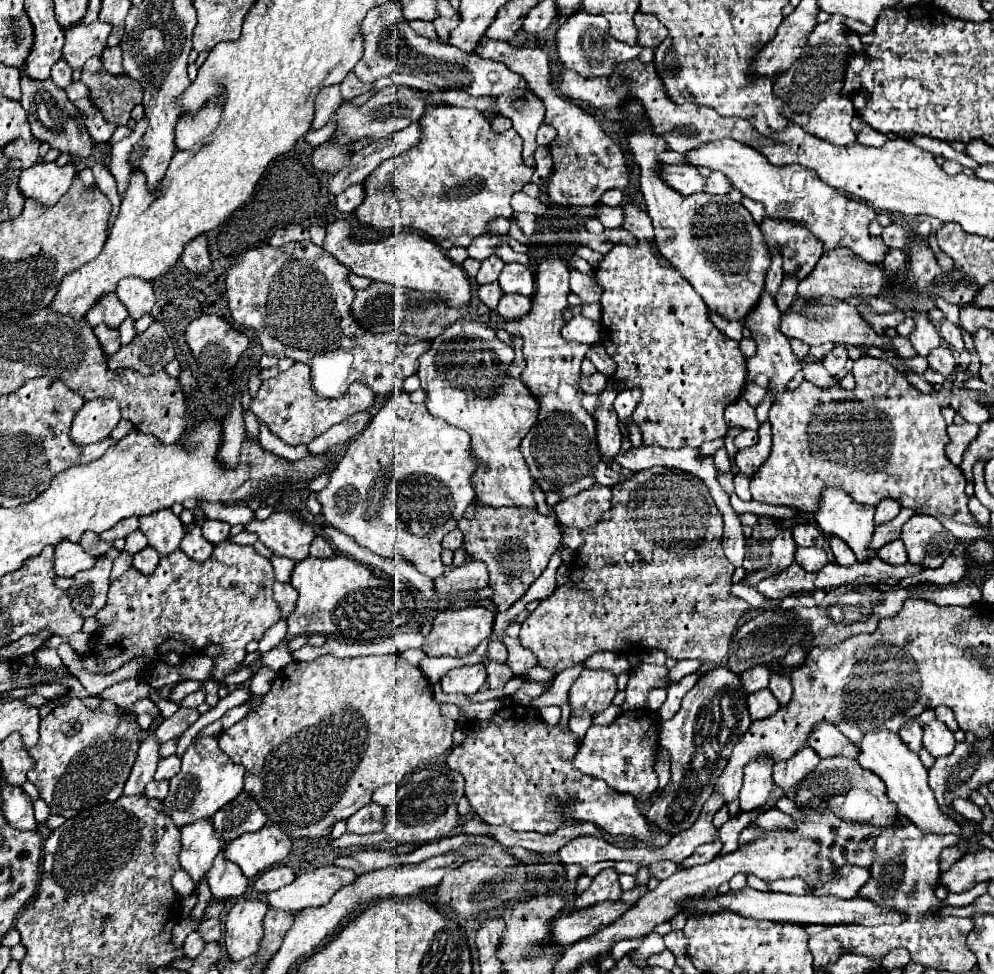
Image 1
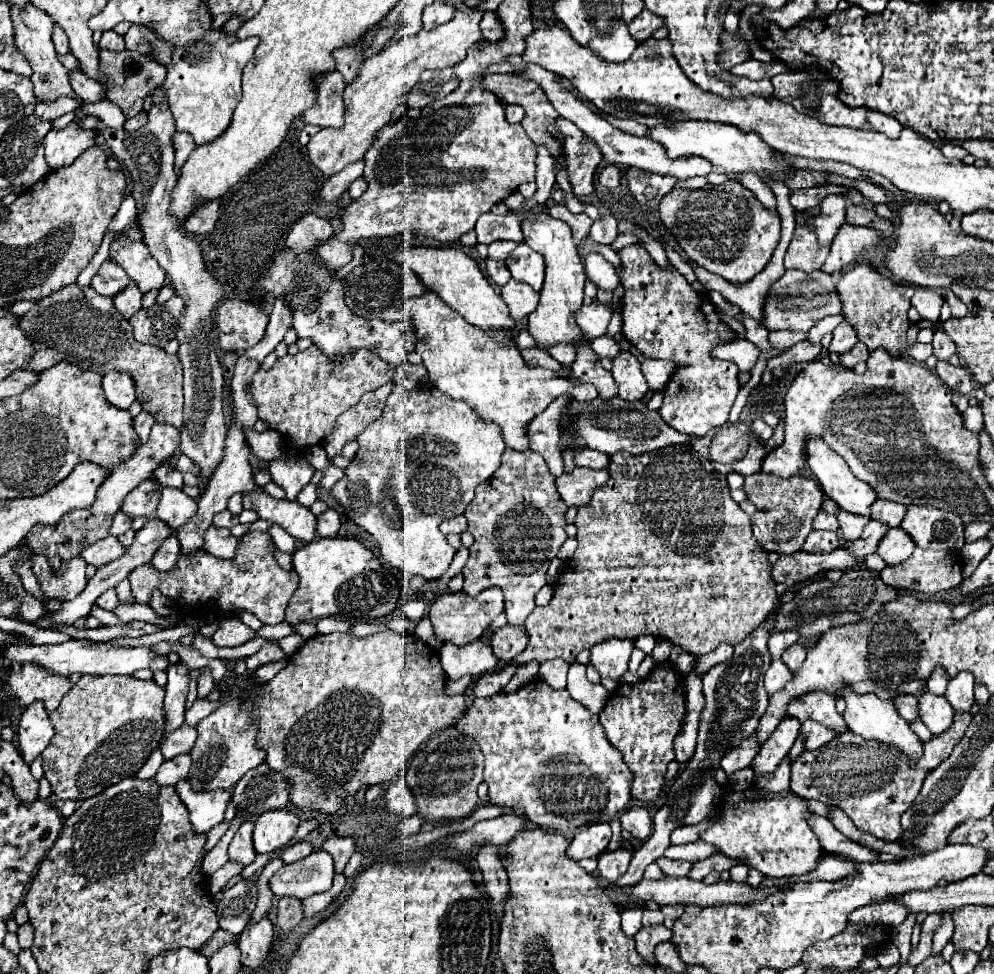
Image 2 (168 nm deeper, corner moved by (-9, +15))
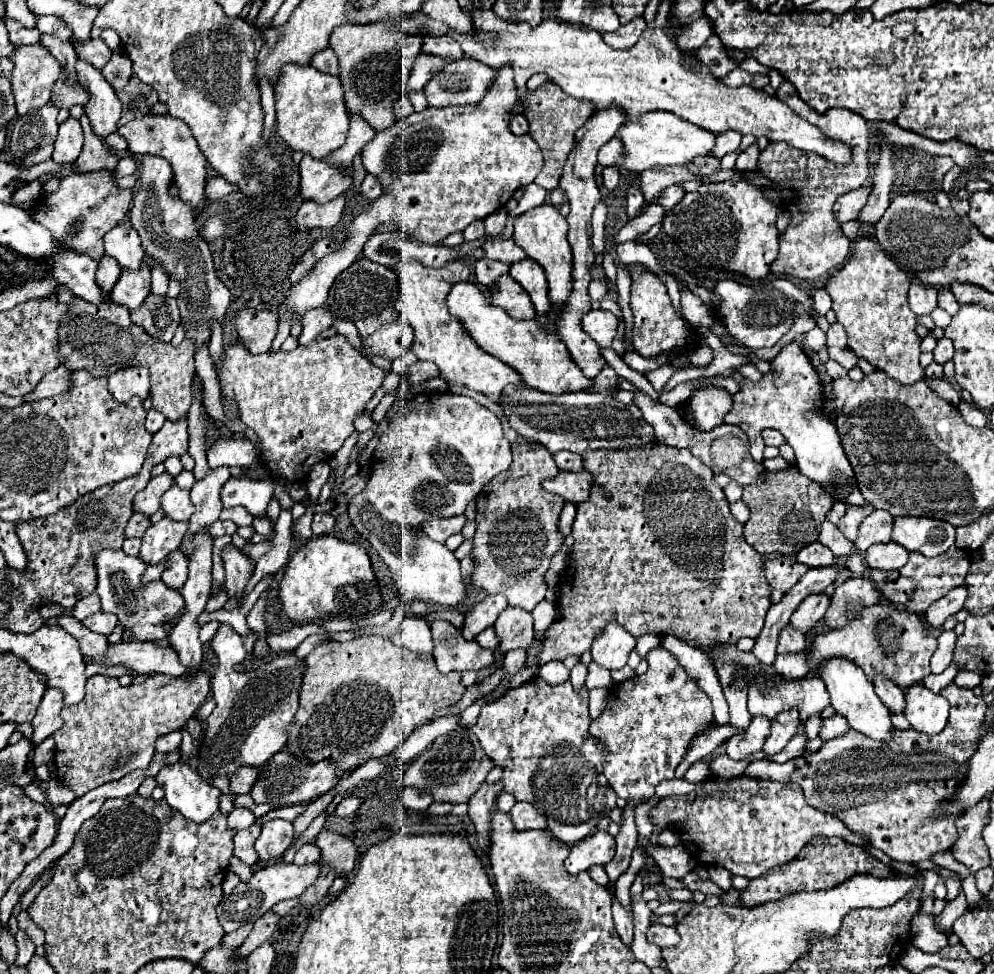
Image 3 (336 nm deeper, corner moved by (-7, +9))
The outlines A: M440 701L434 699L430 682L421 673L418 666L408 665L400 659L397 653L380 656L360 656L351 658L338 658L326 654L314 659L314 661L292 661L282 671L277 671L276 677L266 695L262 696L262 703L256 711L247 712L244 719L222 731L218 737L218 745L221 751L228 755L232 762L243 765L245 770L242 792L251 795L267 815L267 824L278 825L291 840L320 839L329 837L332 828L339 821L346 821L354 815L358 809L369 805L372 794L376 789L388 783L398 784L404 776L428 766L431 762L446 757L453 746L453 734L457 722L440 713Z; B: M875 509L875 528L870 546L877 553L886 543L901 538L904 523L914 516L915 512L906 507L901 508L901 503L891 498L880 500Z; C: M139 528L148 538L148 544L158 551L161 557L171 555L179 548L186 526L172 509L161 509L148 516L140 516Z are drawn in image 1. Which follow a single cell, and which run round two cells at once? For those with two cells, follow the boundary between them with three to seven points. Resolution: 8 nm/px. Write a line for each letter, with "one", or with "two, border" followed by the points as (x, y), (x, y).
A: one
B: two, border (901, 508), (891, 519), (875, 524)
C: one

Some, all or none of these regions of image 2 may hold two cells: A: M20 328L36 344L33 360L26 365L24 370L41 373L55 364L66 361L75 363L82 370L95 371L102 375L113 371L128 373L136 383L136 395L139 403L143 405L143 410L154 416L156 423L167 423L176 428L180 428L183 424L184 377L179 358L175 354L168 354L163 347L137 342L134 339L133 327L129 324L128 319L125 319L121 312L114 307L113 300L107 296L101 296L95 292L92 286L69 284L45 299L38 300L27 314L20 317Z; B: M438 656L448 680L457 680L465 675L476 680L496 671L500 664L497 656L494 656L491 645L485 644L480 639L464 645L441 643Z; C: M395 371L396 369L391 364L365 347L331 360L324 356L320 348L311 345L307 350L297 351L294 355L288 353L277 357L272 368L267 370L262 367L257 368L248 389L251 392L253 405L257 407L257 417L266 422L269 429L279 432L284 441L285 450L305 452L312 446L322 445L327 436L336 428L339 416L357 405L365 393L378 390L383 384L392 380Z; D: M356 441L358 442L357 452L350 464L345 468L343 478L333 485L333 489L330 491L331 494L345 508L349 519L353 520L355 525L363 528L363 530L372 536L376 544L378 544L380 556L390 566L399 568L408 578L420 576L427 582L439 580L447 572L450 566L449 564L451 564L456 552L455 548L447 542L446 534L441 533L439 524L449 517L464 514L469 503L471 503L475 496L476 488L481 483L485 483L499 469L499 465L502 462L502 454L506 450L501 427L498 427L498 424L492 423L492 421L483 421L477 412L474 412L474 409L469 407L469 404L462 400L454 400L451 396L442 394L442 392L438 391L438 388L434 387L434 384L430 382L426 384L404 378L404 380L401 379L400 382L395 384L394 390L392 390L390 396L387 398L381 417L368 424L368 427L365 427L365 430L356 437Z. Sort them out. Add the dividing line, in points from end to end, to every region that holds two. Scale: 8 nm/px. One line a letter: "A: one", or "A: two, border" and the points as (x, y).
A: one
B: one
C: one
D: one

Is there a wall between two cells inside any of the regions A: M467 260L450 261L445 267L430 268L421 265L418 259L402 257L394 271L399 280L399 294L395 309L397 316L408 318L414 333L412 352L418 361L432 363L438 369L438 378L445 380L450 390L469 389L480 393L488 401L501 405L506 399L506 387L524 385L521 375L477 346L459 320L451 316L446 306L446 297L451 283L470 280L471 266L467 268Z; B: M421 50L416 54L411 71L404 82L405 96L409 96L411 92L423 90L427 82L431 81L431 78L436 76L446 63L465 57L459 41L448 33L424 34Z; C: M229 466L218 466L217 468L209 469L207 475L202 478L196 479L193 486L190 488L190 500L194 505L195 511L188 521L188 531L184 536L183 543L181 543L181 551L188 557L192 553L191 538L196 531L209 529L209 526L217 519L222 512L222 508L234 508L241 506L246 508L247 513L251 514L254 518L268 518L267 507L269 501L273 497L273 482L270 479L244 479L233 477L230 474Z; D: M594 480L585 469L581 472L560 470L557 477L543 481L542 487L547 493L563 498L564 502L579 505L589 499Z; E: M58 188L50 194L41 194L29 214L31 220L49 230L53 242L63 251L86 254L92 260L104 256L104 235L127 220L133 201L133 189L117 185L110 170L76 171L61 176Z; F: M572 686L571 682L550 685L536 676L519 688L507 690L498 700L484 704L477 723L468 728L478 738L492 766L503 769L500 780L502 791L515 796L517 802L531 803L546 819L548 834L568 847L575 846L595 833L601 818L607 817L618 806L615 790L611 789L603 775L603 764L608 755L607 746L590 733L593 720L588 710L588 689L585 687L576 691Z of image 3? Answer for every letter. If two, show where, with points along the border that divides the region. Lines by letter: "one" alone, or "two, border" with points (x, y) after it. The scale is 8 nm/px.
A: one
B: two, border (421, 51), (439, 55), (446, 62)
C: two, border (231, 476), (220, 489), (220, 500), (223, 507)
D: one
E: one
F: one

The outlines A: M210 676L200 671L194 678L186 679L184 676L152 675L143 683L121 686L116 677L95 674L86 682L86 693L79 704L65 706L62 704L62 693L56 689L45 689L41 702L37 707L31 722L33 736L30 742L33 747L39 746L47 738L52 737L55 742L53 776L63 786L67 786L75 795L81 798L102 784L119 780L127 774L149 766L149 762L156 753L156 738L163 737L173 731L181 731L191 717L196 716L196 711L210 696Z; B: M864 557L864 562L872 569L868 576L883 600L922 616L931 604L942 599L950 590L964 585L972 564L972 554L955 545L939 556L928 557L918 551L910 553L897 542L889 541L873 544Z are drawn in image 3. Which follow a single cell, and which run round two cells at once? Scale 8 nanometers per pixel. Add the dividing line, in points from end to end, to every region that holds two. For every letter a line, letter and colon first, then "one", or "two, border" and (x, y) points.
A: two, border (64, 705), (59, 713), (62, 726), (51, 736)
B: two, border (910, 553), (901, 568), (890, 572), (872, 569)

